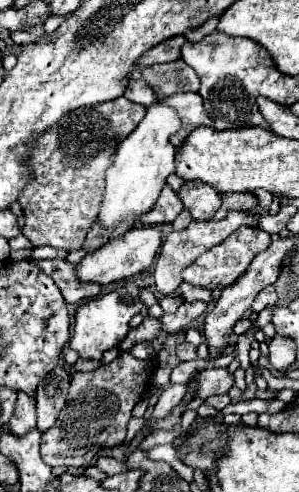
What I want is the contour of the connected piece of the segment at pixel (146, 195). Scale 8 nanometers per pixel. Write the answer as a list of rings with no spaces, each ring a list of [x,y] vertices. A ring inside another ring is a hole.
[[[152,103],[140,125],[120,143],[114,163],[106,169],[106,187],[102,201],[98,205],[96,221],[102,229],[114,229],[128,219],[140,221],[140,217],[154,207],[154,201],[158,199],[162,187],[166,185],[166,177],[172,175],[176,169],[174,163],[176,149],[168,139],[178,129],[180,121],[174,109]]]

